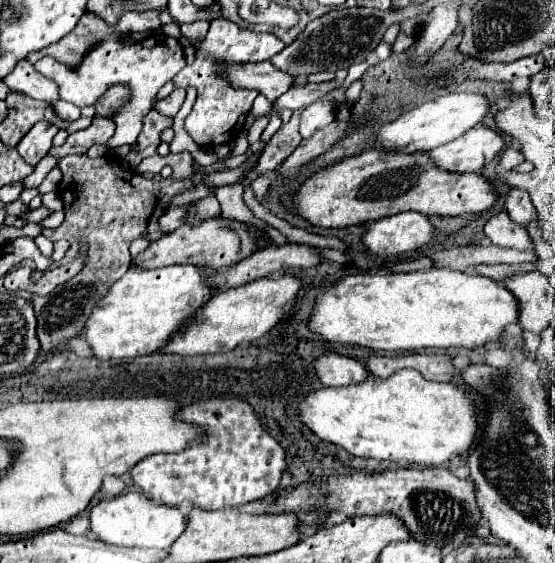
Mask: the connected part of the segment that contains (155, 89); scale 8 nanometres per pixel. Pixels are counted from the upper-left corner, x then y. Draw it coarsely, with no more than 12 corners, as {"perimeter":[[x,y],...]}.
{"perimeter":[[178,40],[102,42],[78,66],[46,56],[36,70],[60,98],[93,106],[132,90],[108,146],[134,144],[160,88],[184,66]]}

